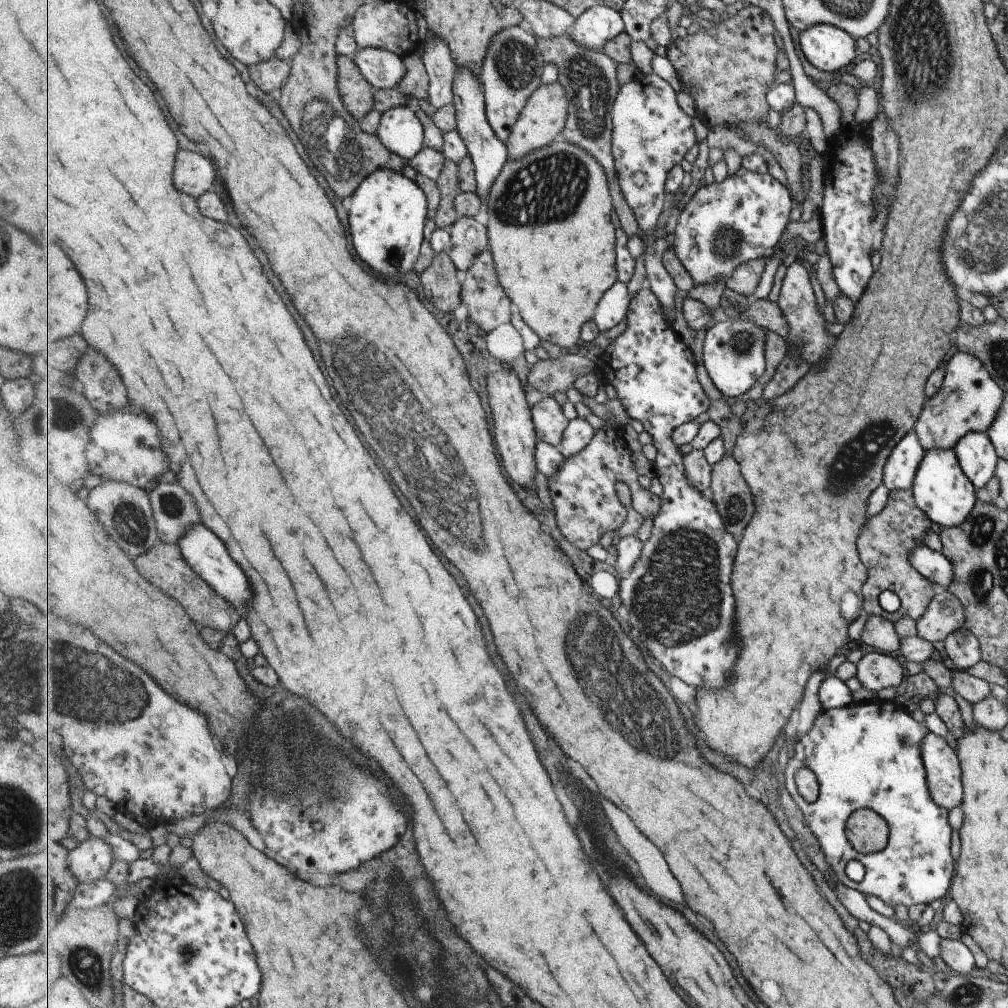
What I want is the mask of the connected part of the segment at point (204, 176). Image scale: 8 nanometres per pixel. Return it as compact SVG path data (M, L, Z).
M181 150L177 154L175 184L177 184L177 190L181 190L185 194L203 196L215 184L213 162L201 154L197 154L197 152Z

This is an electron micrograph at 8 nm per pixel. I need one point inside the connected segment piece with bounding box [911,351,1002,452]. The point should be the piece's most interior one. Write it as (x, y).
(968, 398)

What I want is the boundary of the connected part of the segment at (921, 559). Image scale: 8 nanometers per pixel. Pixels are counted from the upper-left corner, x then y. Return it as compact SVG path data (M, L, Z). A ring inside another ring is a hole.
M917 545L908 550L908 563L931 583L947 586L952 579L949 561L940 552L925 545Z

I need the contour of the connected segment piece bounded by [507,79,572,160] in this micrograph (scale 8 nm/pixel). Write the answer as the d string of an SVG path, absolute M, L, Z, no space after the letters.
M557 79L553 84L539 87L539 90L529 98L524 112L521 112L520 120L513 126L511 138L509 138L508 158L518 159L525 155L531 154L536 150L541 150L544 146L553 144L553 140L563 133L563 128L567 124L567 120L571 115L572 105L569 104L569 96L567 90L563 88L563 84Z

